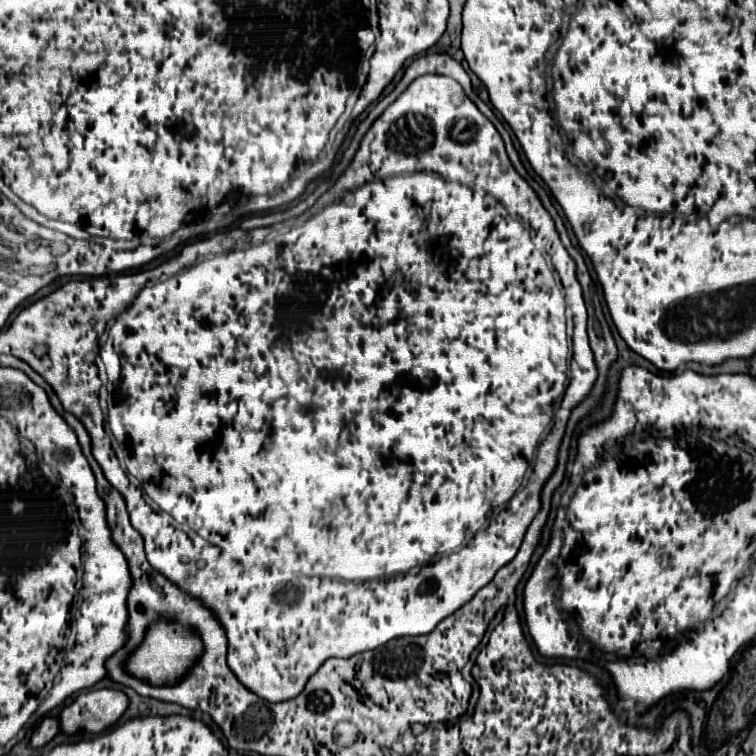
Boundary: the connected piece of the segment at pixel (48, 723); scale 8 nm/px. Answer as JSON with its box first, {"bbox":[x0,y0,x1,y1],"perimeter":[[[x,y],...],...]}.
{"bbox":[30,717,60,747],"perimeter":[[[44,717],[44,719],[36,725],[36,729],[34,729],[32,739],[30,739],[30,745],[32,745],[32,747],[42,747],[42,745],[46,745],[58,731],[60,731],[60,719],[58,719],[58,717]]]}

